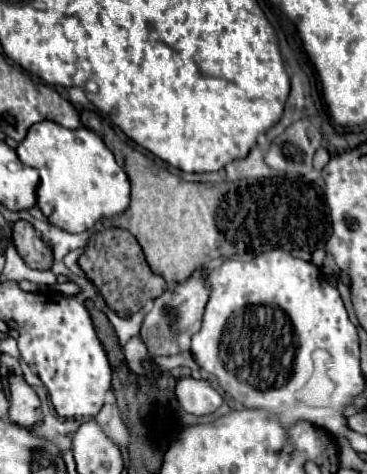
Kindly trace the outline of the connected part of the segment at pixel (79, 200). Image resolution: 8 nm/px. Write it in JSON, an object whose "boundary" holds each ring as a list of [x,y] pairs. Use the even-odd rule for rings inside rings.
{"boundary":[[[39,122],[37,126],[31,126],[27,138],[17,146],[17,156],[23,164],[43,172],[37,188],[37,206],[57,228],[85,232],[101,218],[123,214],[129,208],[129,178],[115,162],[113,152],[93,130],[67,130],[55,122]]]}

